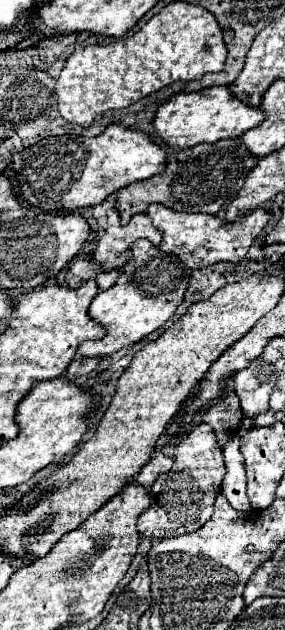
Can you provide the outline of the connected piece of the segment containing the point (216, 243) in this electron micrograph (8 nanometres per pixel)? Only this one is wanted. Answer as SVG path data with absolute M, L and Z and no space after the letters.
M150 205L146 215L152 219L152 225L162 231L160 251L176 255L188 269L200 269L220 261L242 261L254 239L268 223L268 213L264 209L254 209L252 213L244 215L240 221L234 223L228 223L216 215L176 213L174 209L168 209L164 205Z

